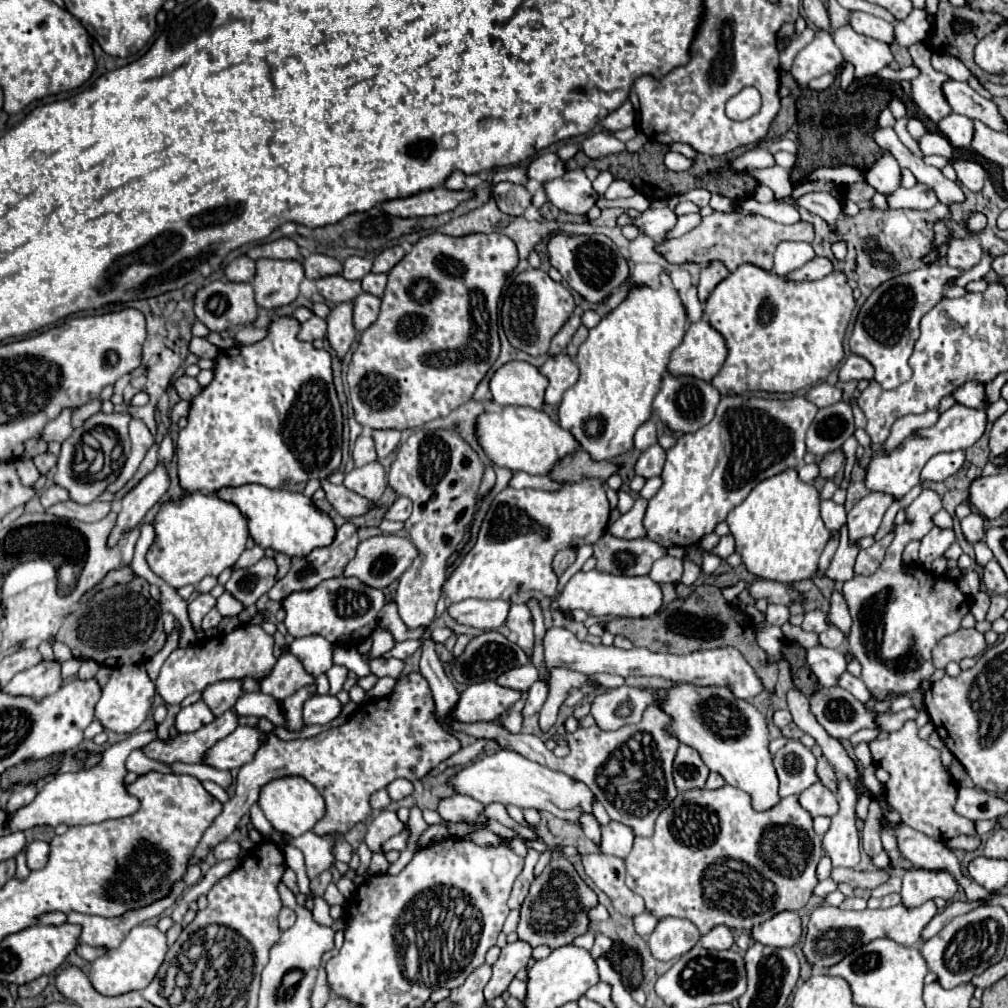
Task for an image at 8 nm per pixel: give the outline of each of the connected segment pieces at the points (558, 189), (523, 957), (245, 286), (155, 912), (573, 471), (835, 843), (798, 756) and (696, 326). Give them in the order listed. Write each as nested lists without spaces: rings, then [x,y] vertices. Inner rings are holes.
[[[570,169],[566,175],[542,183],[546,197],[564,213],[586,213],[598,199],[590,179],[582,169]]]
[[[526,941],[508,943],[502,949],[498,961],[492,965],[492,979],[484,987],[484,996],[490,996],[490,999],[494,999],[494,997],[502,995],[502,991],[506,991],[506,987],[510,985],[514,975],[526,967],[530,955],[532,955],[530,943],[526,943]]]
[[[212,281],[196,291],[194,313],[210,331],[224,331],[228,325],[248,325],[256,319],[258,305],[250,283]]]
[[[176,881],[164,899],[158,899],[146,907],[140,907],[140,909],[126,911],[120,917],[106,919],[106,917],[82,915],[82,913],[72,911],[72,913],[68,913],[68,921],[82,927],[82,935],[80,935],[82,943],[114,949],[122,943],[122,939],[130,933],[132,927],[140,925],[146,919],[154,919],[154,917],[162,915],[168,907],[172,907],[178,901],[178,897],[182,895],[182,891],[184,891],[184,881]]]
[[[580,449],[576,453],[568,455],[566,459],[562,459],[554,467],[550,477],[558,479],[558,481],[584,481],[590,477],[598,477],[598,479],[606,481],[618,469],[620,469],[620,465],[616,465],[614,461],[594,461],[588,451]]]
[[[840,781],[838,785],[838,813],[822,839],[824,851],[830,855],[834,867],[856,867],[860,861],[860,833],[856,827],[856,791]]]
[[[794,739],[774,755],[774,767],[780,777],[780,797],[802,793],[818,781],[816,757],[808,747]]]
[[[704,319],[692,323],[684,335],[684,341],[672,351],[668,373],[690,375],[702,381],[710,381],[726,359],[726,343],[718,331],[714,331]]]

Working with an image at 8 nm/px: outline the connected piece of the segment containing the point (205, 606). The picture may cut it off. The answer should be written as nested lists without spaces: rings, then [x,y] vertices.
[[[210,593],[198,595],[198,597],[194,597],[194,599],[188,603],[188,615],[190,615],[190,619],[192,619],[192,623],[194,623],[194,629],[198,631],[198,637],[200,637],[200,639],[204,637],[204,631],[200,629],[202,617],[204,617],[214,605],[216,605],[216,599],[214,599]]]

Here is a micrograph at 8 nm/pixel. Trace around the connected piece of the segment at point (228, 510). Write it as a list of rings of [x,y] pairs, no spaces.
[[[190,493],[178,501],[164,503],[154,519],[154,529],[156,539],[148,549],[146,561],[170,587],[196,585],[206,575],[218,577],[238,561],[249,537],[247,521],[234,503],[204,493]]]

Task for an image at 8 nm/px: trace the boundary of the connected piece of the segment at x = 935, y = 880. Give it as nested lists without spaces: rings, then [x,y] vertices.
[[[912,867],[902,877],[900,895],[906,907],[918,907],[936,897],[950,901],[956,889],[958,883],[948,871],[928,871],[922,867]]]

